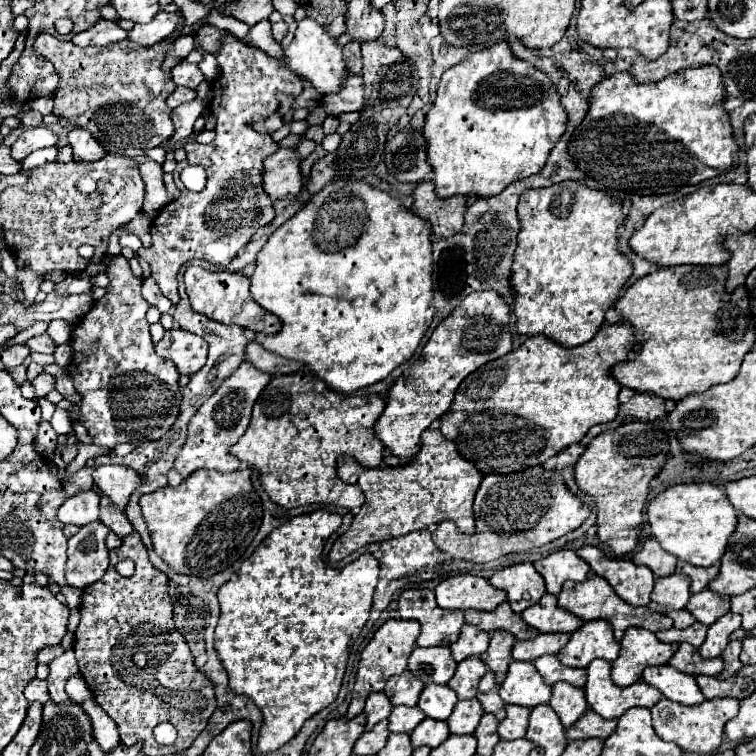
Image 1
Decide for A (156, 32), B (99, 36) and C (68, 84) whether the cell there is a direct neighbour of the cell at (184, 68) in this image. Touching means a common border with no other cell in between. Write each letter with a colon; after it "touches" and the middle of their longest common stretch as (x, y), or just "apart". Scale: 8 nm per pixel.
A: apart
B: apart
C: touches (173, 80)

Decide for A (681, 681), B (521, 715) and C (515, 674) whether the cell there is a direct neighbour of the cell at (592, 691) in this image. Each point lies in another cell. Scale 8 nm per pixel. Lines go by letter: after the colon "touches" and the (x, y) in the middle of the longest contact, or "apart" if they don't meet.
A: touches (653, 687)
B: apart
C: apart

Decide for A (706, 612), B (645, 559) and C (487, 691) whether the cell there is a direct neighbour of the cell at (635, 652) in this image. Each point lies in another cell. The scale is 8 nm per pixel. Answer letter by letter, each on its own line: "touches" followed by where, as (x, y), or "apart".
A: apart
B: apart
C: apart

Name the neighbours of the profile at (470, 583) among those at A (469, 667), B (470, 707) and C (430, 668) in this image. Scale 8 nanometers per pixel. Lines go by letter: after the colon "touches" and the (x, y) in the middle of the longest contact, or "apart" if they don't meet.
A: apart
B: apart
C: apart

